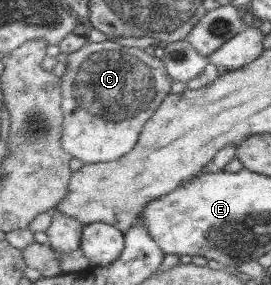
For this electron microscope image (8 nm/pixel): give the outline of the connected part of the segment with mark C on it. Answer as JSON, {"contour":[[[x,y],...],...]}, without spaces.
{"contour":[[[112,38],[103,42],[87,42],[79,50],[67,55],[67,70],[61,77],[63,93],[62,109],[65,112],[63,144],[77,160],[86,163],[110,163],[130,153],[138,140],[146,121],[161,107],[172,91],[173,77],[163,58],[149,55],[144,49],[126,47],[115,43]]]}

